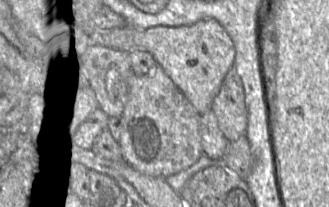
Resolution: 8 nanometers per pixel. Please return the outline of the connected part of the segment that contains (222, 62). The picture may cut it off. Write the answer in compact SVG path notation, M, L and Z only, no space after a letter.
M204 19L192 25L177 27L156 26L139 29L125 26L109 32L92 32L91 24L91 32L85 36L88 37L90 45L127 53L137 50L149 52L156 64L164 70L200 114L211 109L213 99L235 60L233 41L215 19Z

